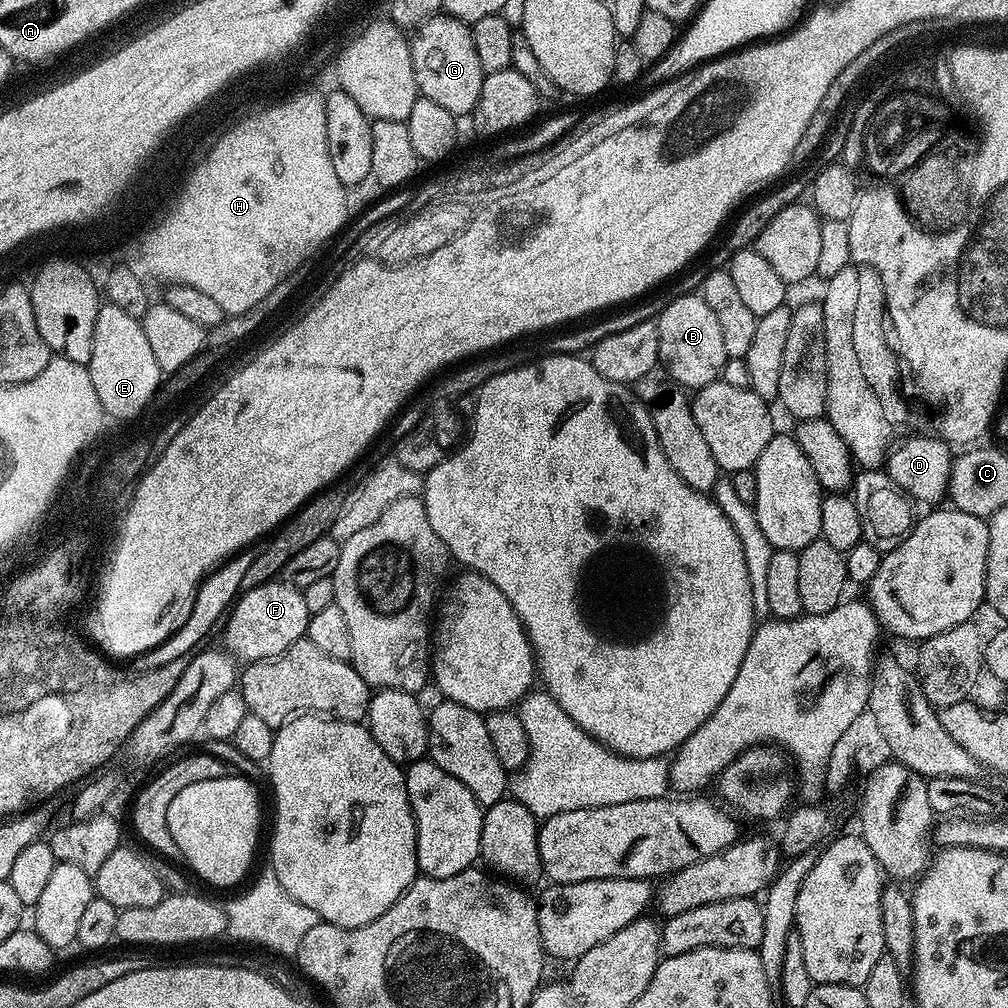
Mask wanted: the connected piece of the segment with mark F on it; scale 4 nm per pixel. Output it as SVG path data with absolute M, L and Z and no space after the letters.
M270 580L267 584L251 588L239 598L241 600L230 608L223 625L223 647L237 661L273 660L294 646L294 642L305 639L310 614L306 610L304 593L295 584Z

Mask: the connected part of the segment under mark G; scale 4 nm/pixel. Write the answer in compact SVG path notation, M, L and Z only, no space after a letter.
M437 14L415 29L410 43L419 95L438 102L454 117L463 118L472 113L486 73L478 62L478 50L474 50L471 27L450 15Z

